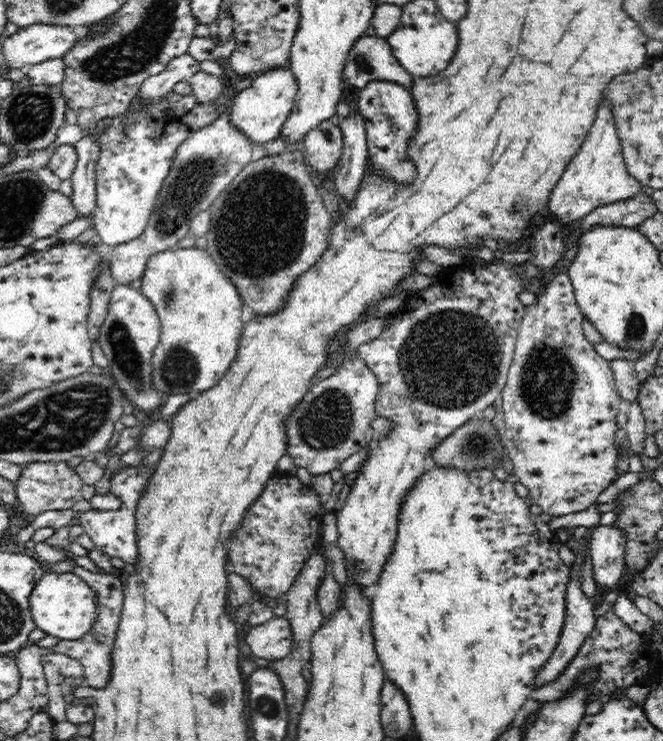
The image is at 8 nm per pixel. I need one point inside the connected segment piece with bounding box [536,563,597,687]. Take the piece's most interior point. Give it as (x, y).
(579, 622)

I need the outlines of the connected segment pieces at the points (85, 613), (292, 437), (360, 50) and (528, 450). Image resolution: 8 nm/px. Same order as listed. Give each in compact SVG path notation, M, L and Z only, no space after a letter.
M46 572L28 596L30 617L36 629L58 640L74 640L90 630L96 616L94 591L74 573Z
M349 354L346 358L348 360L344 361L337 373L310 387L285 426L289 436L287 452L294 458L297 467L306 468L316 476L340 468L347 458L364 449L374 438L372 421L379 416L376 402L380 381L358 355Z
M364 34L346 56L342 79L361 89L372 80L389 80L409 88L414 78L394 58L385 38Z
M567 272L558 273L547 285L547 291L538 295L535 302L531 302L524 308L524 316L522 316L520 330L517 337L517 344L513 354L512 364L508 370L506 384L502 388L501 397L503 404L503 418L505 421L505 432L503 442L508 447L508 456L512 460L514 472L519 478L519 482L524 484L528 489L529 496L534 500L535 504L542 508L543 512L548 512L552 517L564 516L575 512L588 510L589 506L598 504L598 497L613 485L622 473L618 473L617 466L618 457L621 451L616 445L616 416L620 412L620 395L618 394L615 378L610 368L610 361L602 358L595 345L587 340L582 332L583 312L578 306L575 299L574 287Z

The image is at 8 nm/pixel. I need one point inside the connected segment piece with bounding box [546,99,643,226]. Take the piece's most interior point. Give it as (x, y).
(597, 176)

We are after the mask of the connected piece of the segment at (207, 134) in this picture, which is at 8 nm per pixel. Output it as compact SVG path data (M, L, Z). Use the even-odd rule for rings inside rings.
M229 105L212 124L193 133L181 144L169 175L164 179L148 226L138 238L112 248L108 264L117 284L128 285L140 279L154 254L174 249L188 235L188 224L199 212L210 209L219 194L225 192L246 164L252 162L252 143L242 131L232 127L228 114Z

